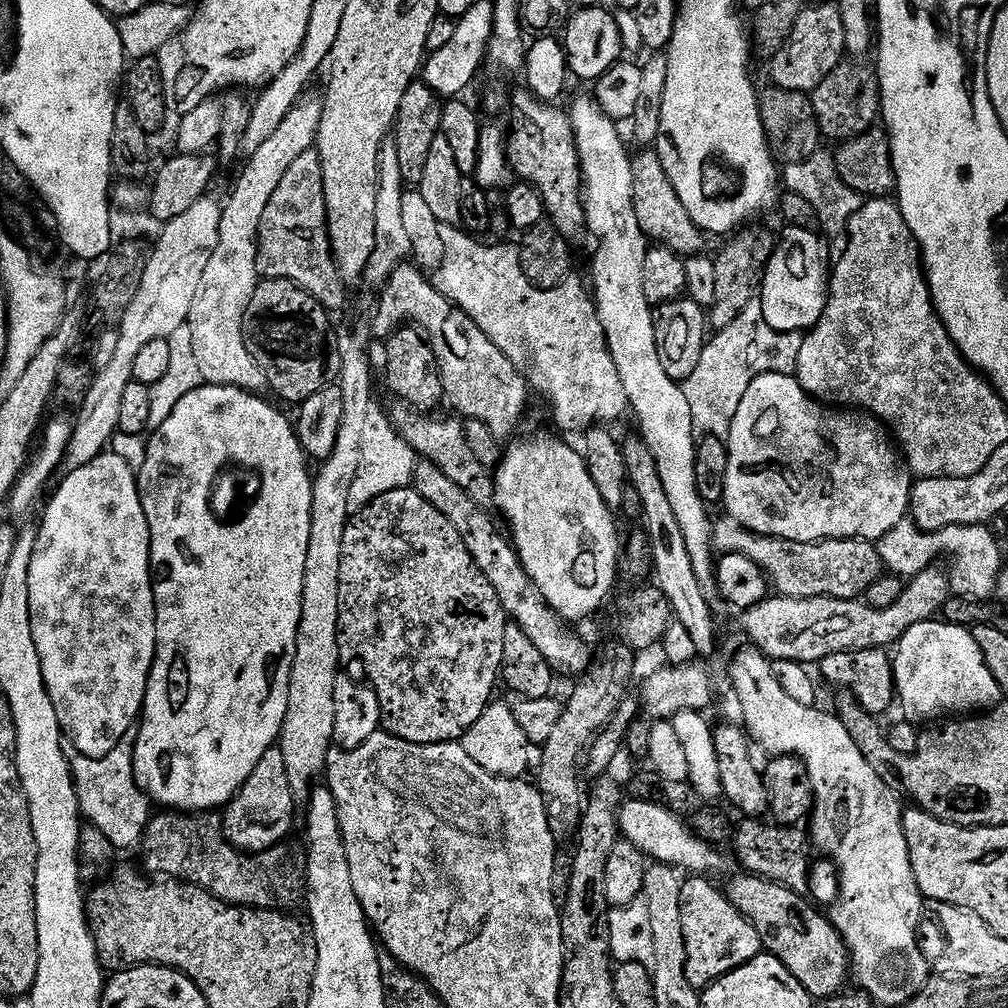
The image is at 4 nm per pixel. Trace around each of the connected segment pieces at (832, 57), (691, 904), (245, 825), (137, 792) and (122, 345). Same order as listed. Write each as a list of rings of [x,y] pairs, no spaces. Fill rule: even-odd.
[[[839,3],[820,4],[817,8],[805,7],[798,18],[786,46],[770,61],[772,68],[771,83],[777,88],[791,92],[811,93],[838,67],[846,56],[846,30],[842,30],[842,14]]]
[[[692,874],[682,883],[682,934],[686,934],[686,978],[690,986],[703,990],[727,972],[733,972],[738,966],[750,962],[761,955],[762,945],[758,930],[746,917],[728,901],[727,895],[711,884],[711,879],[700,874]]]
[[[271,746],[262,754],[244,784],[237,789],[236,795],[232,797],[230,803],[227,805],[226,811],[223,813],[225,816],[222,835],[233,848],[239,851],[249,854],[265,852],[267,848],[273,848],[275,844],[281,843],[287,837],[284,835],[292,828],[292,815],[296,812],[295,802],[297,803],[290,786],[290,778],[286,774],[286,762],[282,758],[279,747]]]
[[[65,743],[64,753],[72,772],[80,772],[80,781],[75,783],[76,793],[80,799],[80,810],[88,816],[93,825],[106,836],[117,850],[132,848],[141,843],[144,838],[144,829],[150,819],[150,801],[144,791],[136,784],[134,774],[128,776],[128,756],[124,760],[112,760],[108,764],[108,772],[104,772],[104,764],[100,764],[100,772],[96,772],[96,764],[88,764],[92,758],[80,755],[80,751],[71,744]]]
[[[211,198],[200,200],[186,214],[178,218],[167,221],[165,232],[161,234],[159,240],[155,241],[156,248],[147,257],[142,274],[142,286],[134,294],[134,302],[124,311],[124,317],[118,322],[120,333],[115,333],[114,356],[108,364],[103,365],[95,373],[92,385],[88,388],[88,393],[84,396],[83,404],[79,405],[77,416],[74,416],[74,427],[72,437],[68,443],[68,453],[64,455],[64,464],[69,469],[78,466],[86,466],[94,458],[98,458],[101,452],[109,447],[110,441],[118,431],[118,413],[122,407],[122,393],[126,391],[126,386],[133,383],[132,367],[134,358],[150,342],[155,340],[167,340],[170,334],[178,326],[187,324],[188,315],[190,314],[190,305],[194,303],[194,294],[198,294],[198,282],[202,282],[202,274],[206,271],[206,262],[214,254],[214,250],[220,241],[220,214],[222,208],[219,203],[215,204]]]

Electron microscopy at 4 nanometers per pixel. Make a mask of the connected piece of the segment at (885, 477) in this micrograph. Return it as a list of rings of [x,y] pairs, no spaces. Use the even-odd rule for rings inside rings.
[[[767,372],[754,378],[754,382],[750,382],[750,390],[746,390],[731,424],[727,425],[726,432],[728,432],[728,436],[726,435],[728,469],[726,470],[726,490],[722,504],[723,507],[728,507],[725,508],[727,515],[735,518],[743,528],[749,528],[757,536],[777,536],[783,540],[793,540],[803,544],[815,540],[851,540],[853,538],[879,542],[889,532],[893,532],[898,525],[905,523],[906,517],[909,515],[914,477],[908,471],[907,463],[902,462],[898,455],[897,445],[890,439],[887,427],[875,416],[865,414],[863,411],[837,410],[835,407],[825,406],[804,391],[804,387],[800,385],[795,375],[783,376]]]

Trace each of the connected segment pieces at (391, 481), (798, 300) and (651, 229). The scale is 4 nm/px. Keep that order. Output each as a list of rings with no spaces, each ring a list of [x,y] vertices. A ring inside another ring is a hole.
[[[373,410],[366,414],[366,426],[362,429],[362,462],[358,462],[358,474],[348,487],[349,509],[362,509],[390,490],[409,487],[415,481],[417,463],[416,451],[400,437],[385,413],[383,416],[380,410]]]
[[[791,226],[779,233],[776,248],[764,271],[758,299],[764,321],[779,332],[811,330],[822,318],[828,301],[829,269],[824,269],[824,248],[816,232]],[[820,239],[820,240],[819,240]]]
[[[640,150],[632,156],[634,174],[634,210],[638,214],[638,226],[642,226],[649,241],[679,252],[687,258],[697,255],[706,239],[705,233],[692,221],[686,206],[678,198],[668,171],[664,168],[661,153],[656,150]]]

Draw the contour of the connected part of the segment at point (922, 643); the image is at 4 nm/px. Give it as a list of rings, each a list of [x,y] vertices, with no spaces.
[[[940,618],[922,621],[906,630],[894,648],[892,673],[896,679],[898,708],[900,704],[901,710],[905,712],[903,715],[912,722],[936,722],[953,714],[972,714],[995,705],[1001,699],[998,682],[994,682],[994,674],[990,674],[982,658],[982,650],[978,650],[978,642],[974,642],[971,631],[963,624],[950,624]]]

